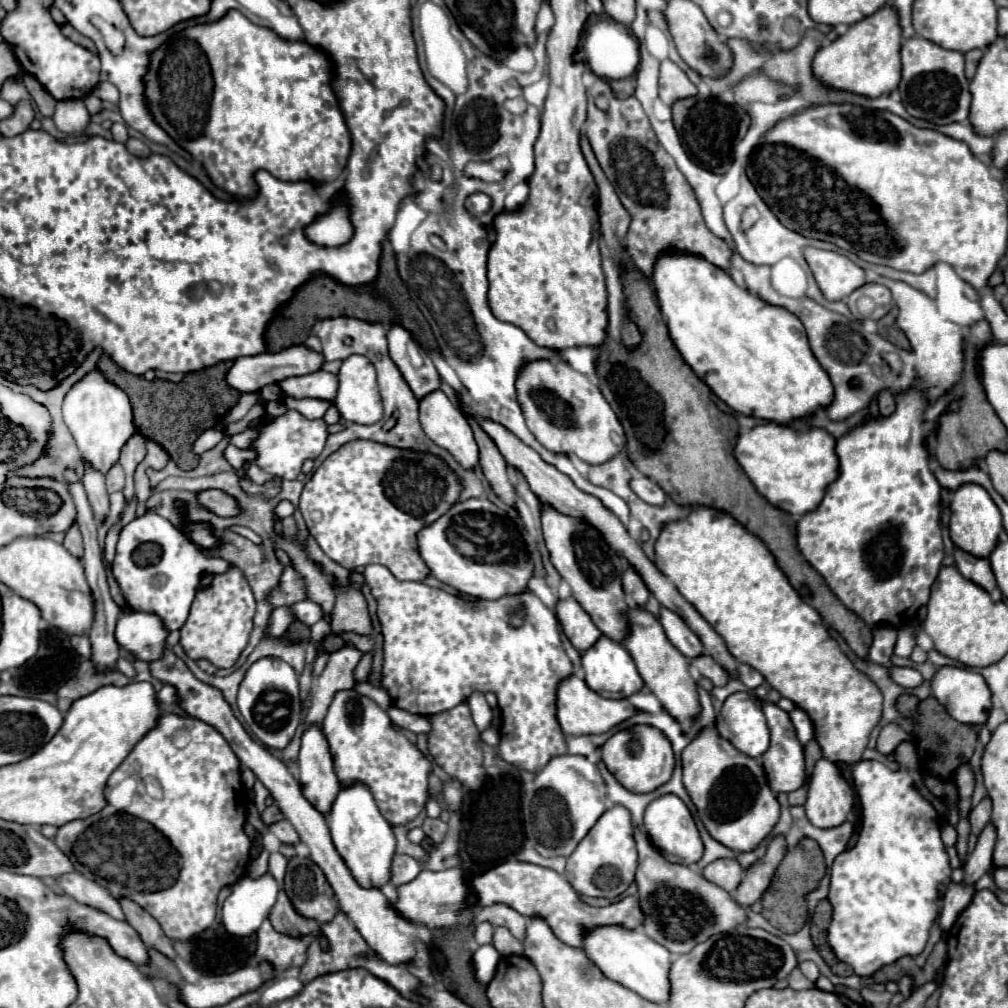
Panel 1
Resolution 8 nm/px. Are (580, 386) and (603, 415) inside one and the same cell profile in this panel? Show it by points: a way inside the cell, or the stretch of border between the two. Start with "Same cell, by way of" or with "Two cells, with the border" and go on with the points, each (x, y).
Same cell, by way of (597, 404)

